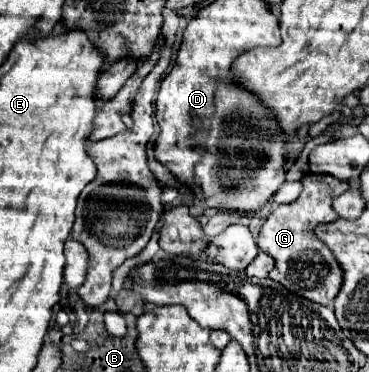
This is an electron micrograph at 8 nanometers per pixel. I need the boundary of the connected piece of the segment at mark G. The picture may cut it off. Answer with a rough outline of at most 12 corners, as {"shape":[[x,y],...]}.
{"shape":[[308,173],[294,203],[278,205],[256,245],[288,291],[332,305],[342,269],[314,237],[338,219],[350,185]]}

